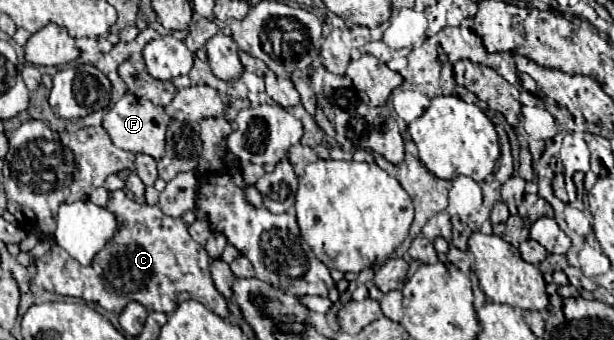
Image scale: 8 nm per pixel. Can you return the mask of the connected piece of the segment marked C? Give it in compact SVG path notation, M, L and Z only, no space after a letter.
M123 190L109 192L107 208L119 218L119 224L121 224L119 234L115 236L115 242L111 242L111 246L105 246L95 256L95 262L91 266L81 266L63 248L53 246L49 250L49 254L45 254L41 260L35 260L35 266L37 266L35 284L41 282L41 286L45 290L57 292L61 296L73 296L73 298L83 298L85 302L95 302L109 312L121 312L127 302L135 300L135 302L141 302L143 306L147 306L147 310L171 314L179 306L179 302L193 298L193 300L201 302L203 306L207 306L217 316L221 316L221 318L229 316L227 300L223 298L223 294L219 294L219 290L215 290L215 284L211 280L209 256L207 256L205 248L189 236L187 226L183 224L181 218L171 218L171 216L163 214L159 210L159 206L133 202L133 198L129 198Z

